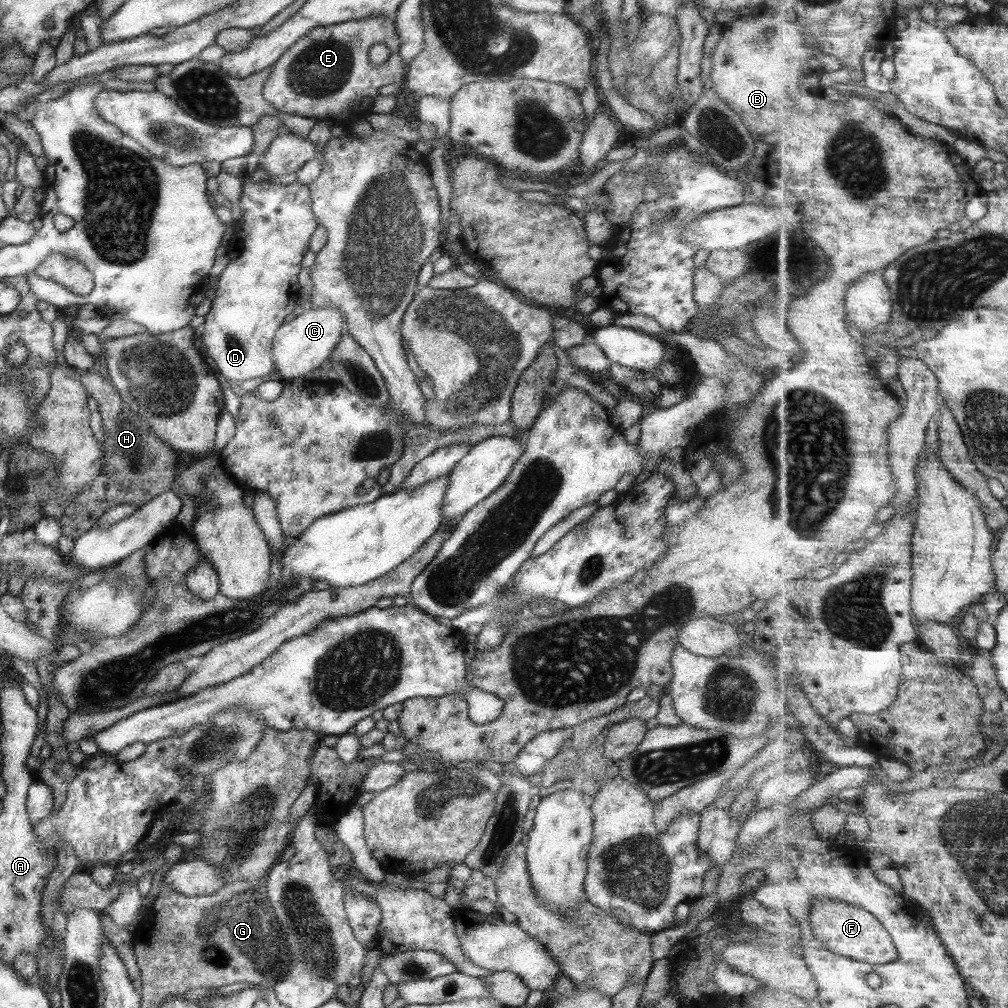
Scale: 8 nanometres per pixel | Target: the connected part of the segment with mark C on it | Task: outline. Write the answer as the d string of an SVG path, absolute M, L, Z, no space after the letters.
M336 306L303 310L301 314L279 326L273 335L271 341L273 372L286 383L317 368L325 368L329 353L338 343L344 327L342 314Z

